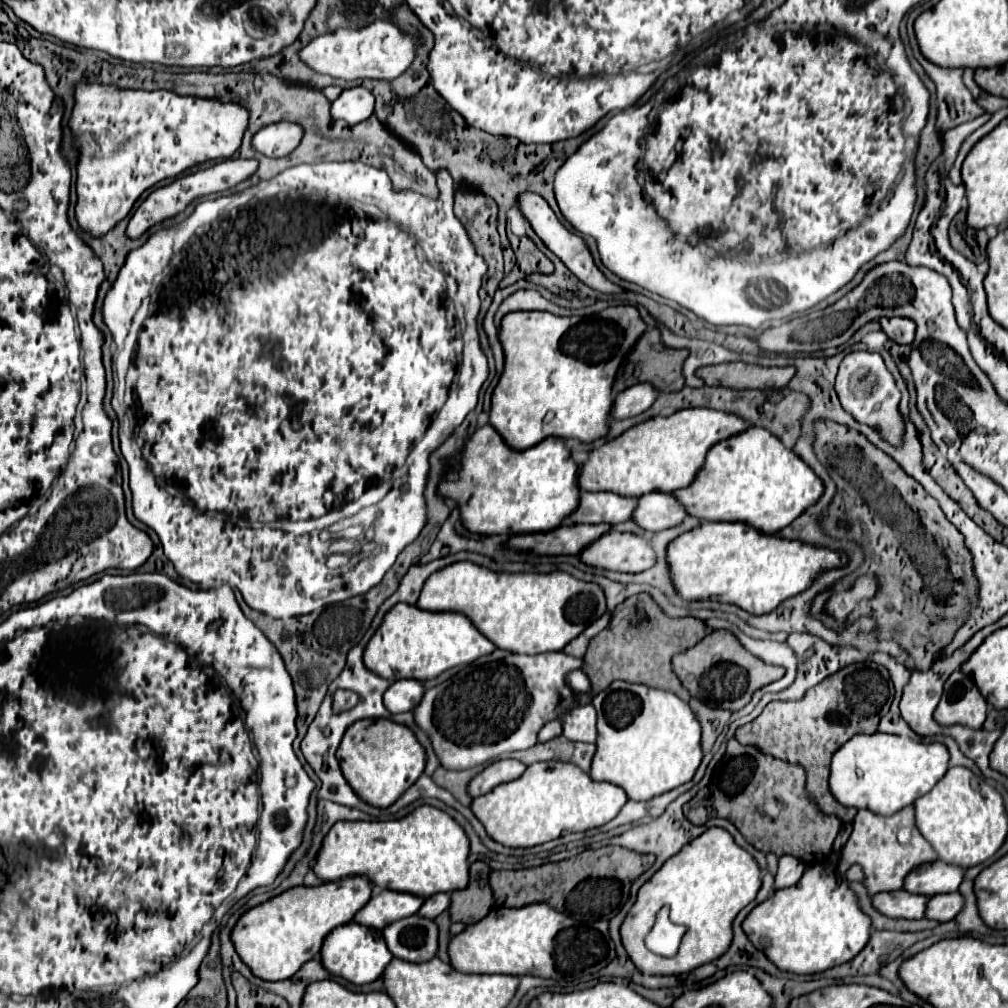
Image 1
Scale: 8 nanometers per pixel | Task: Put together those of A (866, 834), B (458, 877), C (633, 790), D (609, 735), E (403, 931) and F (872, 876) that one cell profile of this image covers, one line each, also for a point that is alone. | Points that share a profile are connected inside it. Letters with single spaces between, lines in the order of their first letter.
A F
B
C D
E

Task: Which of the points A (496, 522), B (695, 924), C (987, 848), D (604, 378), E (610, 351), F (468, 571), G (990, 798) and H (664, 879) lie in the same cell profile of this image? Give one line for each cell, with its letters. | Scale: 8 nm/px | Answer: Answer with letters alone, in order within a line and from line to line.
A
B H
C G
D E
F

